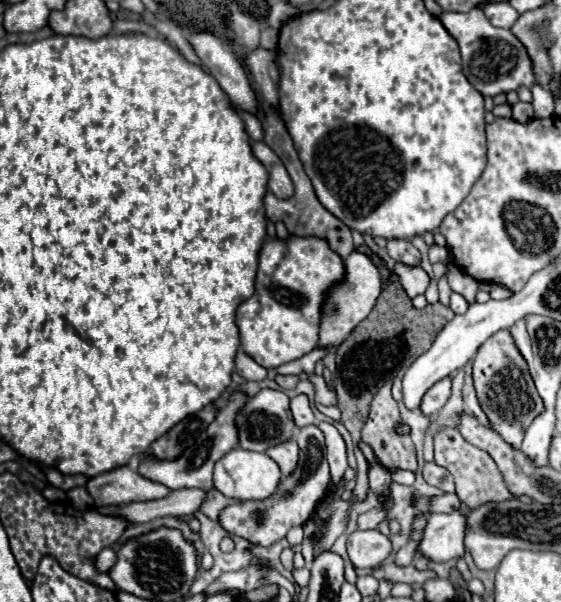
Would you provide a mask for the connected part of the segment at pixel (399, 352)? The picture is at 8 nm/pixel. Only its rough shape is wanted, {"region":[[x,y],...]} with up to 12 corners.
{"region":[[394,276],[336,350],[334,388],[356,446],[384,380],[432,346],[454,312],[416,310]]}

